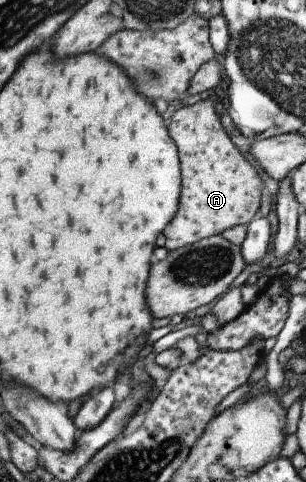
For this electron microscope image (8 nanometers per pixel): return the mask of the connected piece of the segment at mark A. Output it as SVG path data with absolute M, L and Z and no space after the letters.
M202 98L173 111L168 135L176 146L179 157L181 184L178 209L170 225L164 227L164 247L168 251L186 247L216 236L236 225L248 225L259 208L264 185L256 168L242 158L230 135L224 132L214 112L212 100Z

